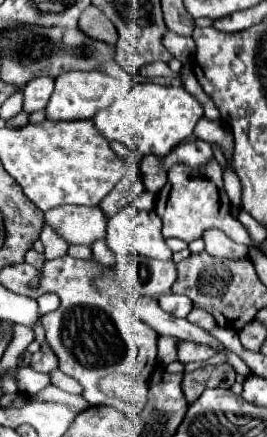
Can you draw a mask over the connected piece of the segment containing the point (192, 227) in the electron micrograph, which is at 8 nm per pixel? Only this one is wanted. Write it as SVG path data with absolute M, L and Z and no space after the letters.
M211 161L203 171L193 171L183 165L175 165L167 173L167 201L165 209L161 211L161 221L163 221L163 237L177 237L183 241L193 241L199 239L205 229L221 229L227 237L231 237L235 243L249 245L249 233L247 229L239 223L239 219L231 217L231 203L229 197L223 189L223 179L221 179L221 167L217 161Z

